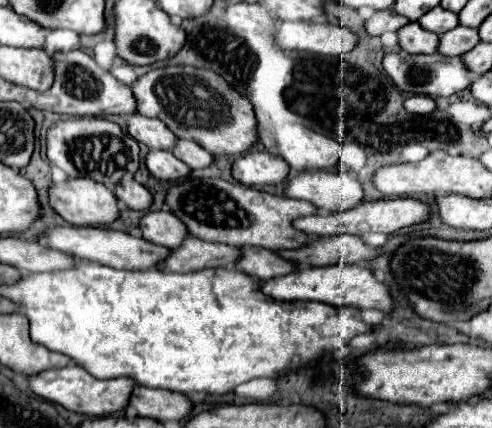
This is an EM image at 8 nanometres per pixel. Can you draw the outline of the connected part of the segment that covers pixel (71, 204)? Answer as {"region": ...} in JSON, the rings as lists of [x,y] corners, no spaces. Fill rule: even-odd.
{"region":[[[69,178],[67,182],[61,182],[61,184],[51,182],[49,204],[65,222],[73,226],[103,226],[113,222],[119,216],[115,194],[107,186],[89,178]]]}

